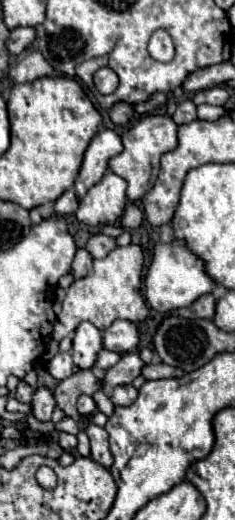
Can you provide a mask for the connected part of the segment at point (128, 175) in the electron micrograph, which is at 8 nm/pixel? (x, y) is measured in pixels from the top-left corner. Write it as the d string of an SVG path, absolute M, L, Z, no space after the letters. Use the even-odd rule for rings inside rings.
M156 114L156 116L144 116L140 122L136 122L132 128L128 128L124 134L122 134L122 144L124 144L124 150L110 158L108 162L108 168L118 174L120 178L126 180L128 184L128 198L132 202L140 200L144 194L148 194L156 182L156 176L160 172L160 156L168 150L174 150L178 140L176 140L176 124L172 122L170 116L162 116L162 114Z

